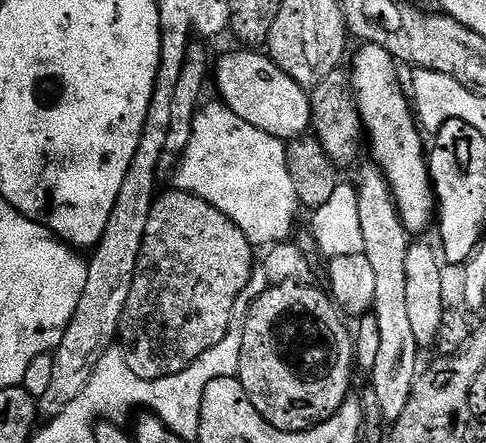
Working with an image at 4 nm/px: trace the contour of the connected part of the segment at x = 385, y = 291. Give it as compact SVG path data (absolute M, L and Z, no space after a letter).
M368 162L368 165L360 172L360 184L356 188L358 194L358 218L362 218L362 242L364 243L364 256L370 258L370 267L374 269L374 279L378 281L374 285L374 302L372 312L374 323L378 326L378 334L382 338L382 346L378 346L378 359L370 370L372 376L372 388L376 391L376 404L380 407L382 415L388 422L395 422L406 410L406 402L410 402L412 388L416 384L418 367L416 368L416 355L422 352L419 344L416 343L410 317L406 307L406 254L410 243L410 234L404 229L404 223L400 221L400 211L396 209L396 199L392 196L392 188L388 185L384 173L376 167L375 163Z

